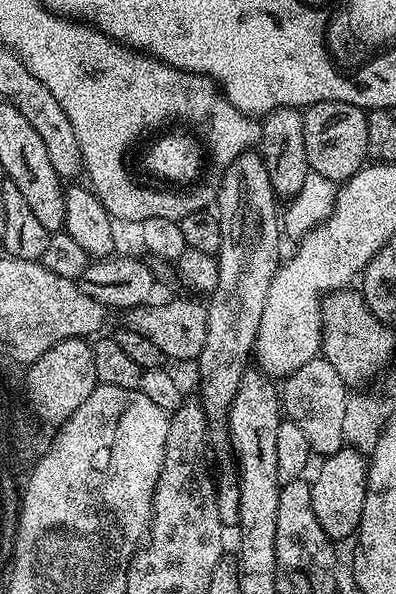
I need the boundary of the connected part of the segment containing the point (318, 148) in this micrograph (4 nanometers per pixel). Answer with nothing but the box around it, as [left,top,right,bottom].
[303,100,369,182]

